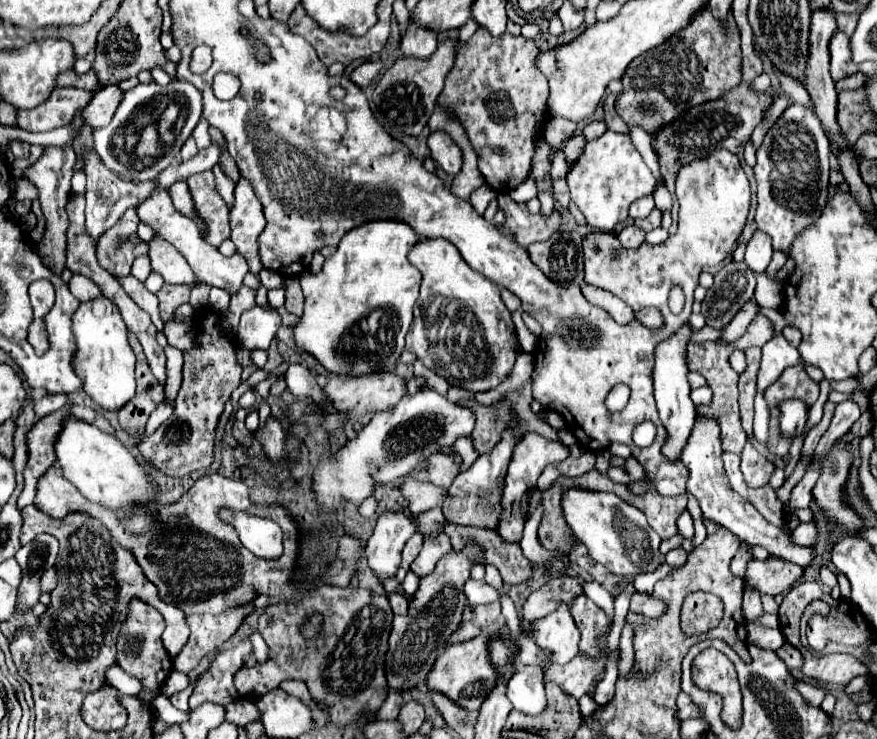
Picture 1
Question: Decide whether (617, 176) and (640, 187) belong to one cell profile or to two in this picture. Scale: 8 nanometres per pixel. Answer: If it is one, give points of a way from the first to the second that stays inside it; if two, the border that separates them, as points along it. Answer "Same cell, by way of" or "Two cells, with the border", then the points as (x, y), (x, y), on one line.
Same cell, by way of (624, 188)

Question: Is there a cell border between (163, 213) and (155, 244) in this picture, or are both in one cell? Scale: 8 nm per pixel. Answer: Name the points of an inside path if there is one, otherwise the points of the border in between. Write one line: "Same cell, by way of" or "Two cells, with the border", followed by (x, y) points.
Two cells, with the border (155, 236), (165, 239), (176, 247), (190, 264), (198, 281)

